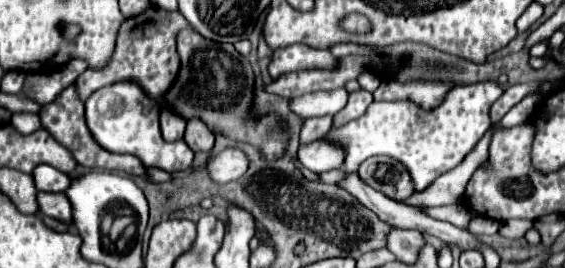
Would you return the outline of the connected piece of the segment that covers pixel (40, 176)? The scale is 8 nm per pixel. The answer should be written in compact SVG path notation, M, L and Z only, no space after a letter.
M37 167L33 171L33 179L35 179L35 185L39 191L51 191L51 193L65 193L71 185L71 179L61 173L61 171L55 171L53 167Z

